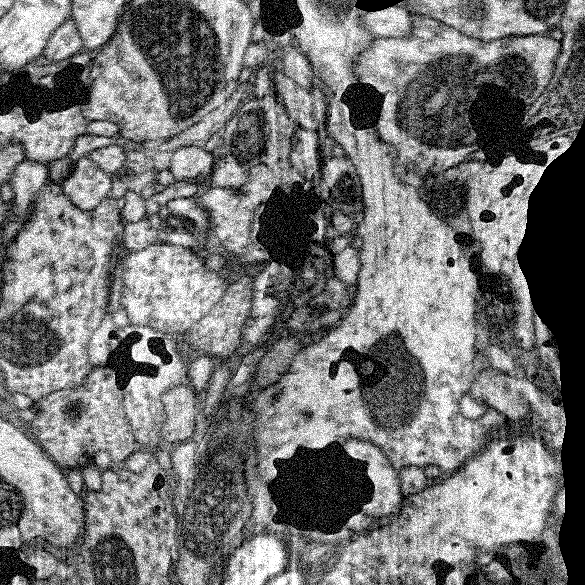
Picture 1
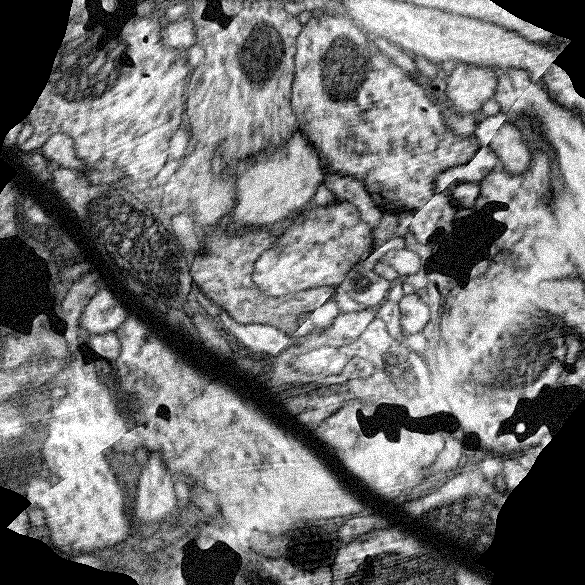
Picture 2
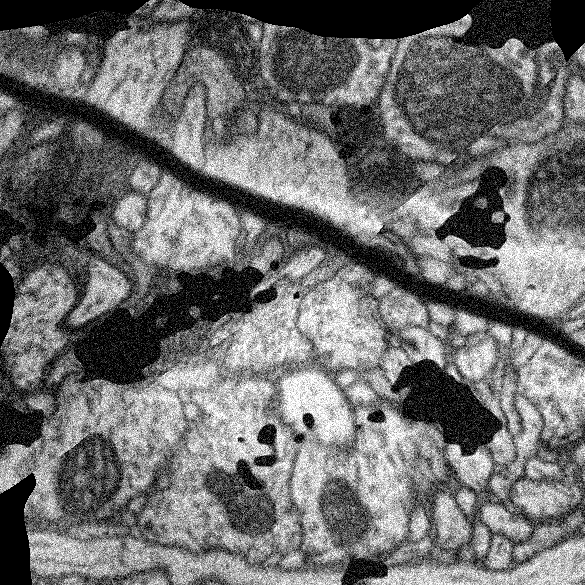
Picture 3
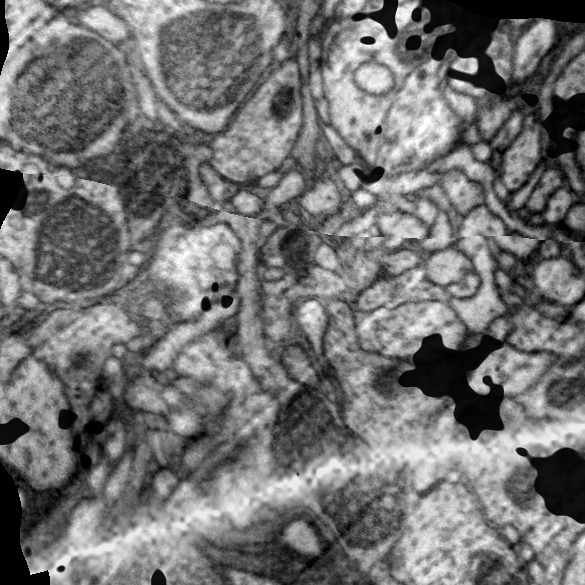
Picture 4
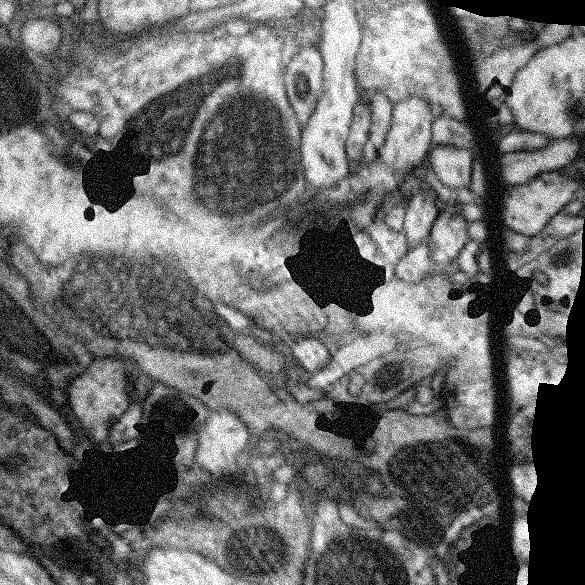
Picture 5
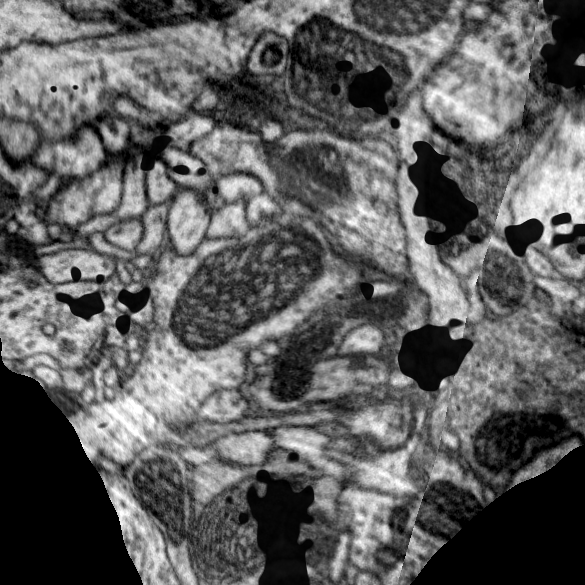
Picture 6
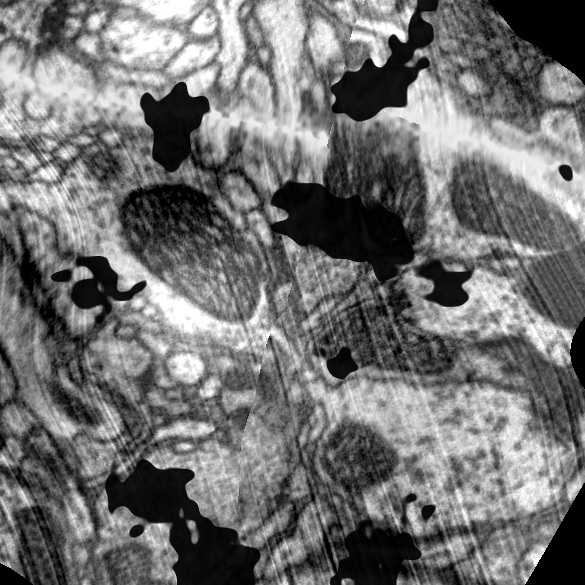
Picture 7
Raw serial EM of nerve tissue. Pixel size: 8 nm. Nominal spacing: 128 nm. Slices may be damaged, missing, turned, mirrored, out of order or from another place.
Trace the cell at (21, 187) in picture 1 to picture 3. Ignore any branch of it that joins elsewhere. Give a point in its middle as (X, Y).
(498, 519)

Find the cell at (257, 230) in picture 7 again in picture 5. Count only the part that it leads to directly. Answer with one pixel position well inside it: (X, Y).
(391, 245)

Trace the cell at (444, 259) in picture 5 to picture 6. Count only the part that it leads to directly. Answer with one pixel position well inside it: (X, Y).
(188, 224)

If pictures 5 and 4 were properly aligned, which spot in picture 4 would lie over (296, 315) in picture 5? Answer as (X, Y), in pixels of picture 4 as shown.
(341, 341)

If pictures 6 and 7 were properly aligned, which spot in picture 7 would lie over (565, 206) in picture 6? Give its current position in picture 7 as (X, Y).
(369, 432)

